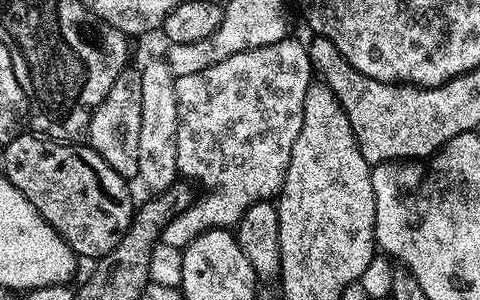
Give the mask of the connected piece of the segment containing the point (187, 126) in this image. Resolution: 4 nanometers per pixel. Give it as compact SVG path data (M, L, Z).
M287 37L275 44L264 45L262 48L248 49L246 52L236 53L211 68L203 69L198 73L189 74L175 78L176 97L178 98L178 174L190 181L203 183L206 187L214 187L207 195L199 194L194 203L184 213L180 213L162 231L161 242L173 247L186 247L189 243L204 231L210 231L213 227L223 229L233 228L242 219L242 215L254 203L270 201L282 190L282 182L288 169L288 161L292 157L292 145L296 145L296 137L300 133L300 125L304 121L304 95L308 93L312 82L312 68L310 65L310 52L307 44L297 43L293 37Z

